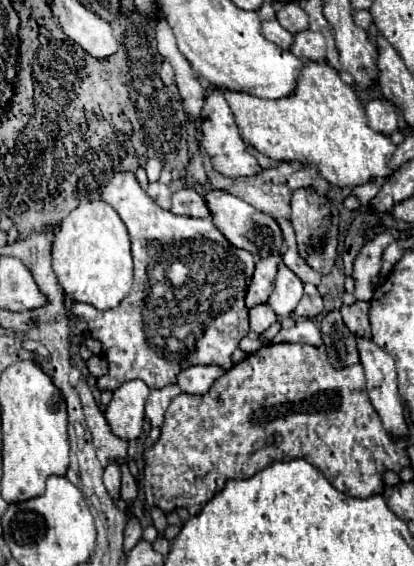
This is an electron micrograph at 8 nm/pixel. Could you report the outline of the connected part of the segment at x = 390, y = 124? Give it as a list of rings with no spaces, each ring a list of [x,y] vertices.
[[[380,98],[370,100],[366,104],[366,118],[368,118],[368,126],[374,132],[390,136],[392,132],[398,130],[396,106],[392,102],[388,102],[388,100],[380,100]]]

